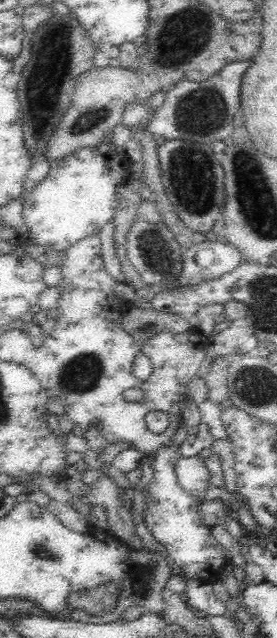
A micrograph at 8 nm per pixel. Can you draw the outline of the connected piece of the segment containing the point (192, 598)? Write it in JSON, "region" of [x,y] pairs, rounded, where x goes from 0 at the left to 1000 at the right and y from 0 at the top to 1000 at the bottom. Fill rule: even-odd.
{"region":[[[614,892],[617,901],[632,901],[632,904],[646,904],[653,911],[675,914],[668,939],[682,951],[693,951],[711,959],[762,966],[830,962],[816,953],[816,945],[791,944],[791,939],[773,933],[765,915],[682,906],[664,895],[632,898],[625,897],[628,892]]]}

